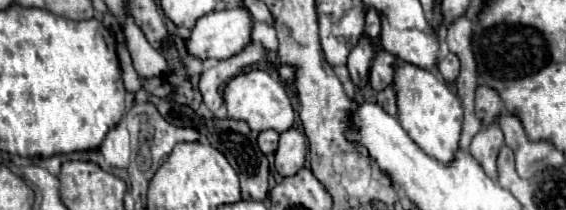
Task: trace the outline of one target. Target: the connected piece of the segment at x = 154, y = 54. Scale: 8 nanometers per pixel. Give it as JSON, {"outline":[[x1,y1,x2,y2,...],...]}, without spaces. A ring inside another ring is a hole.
{"outline":[[127,18,123,26,125,26,123,32,127,36,127,50,131,54,137,74,141,78,153,78,153,76,167,74,169,66,167,66,165,58,155,48,151,48,151,44,145,40,143,32,135,26,135,22,131,18]]}

